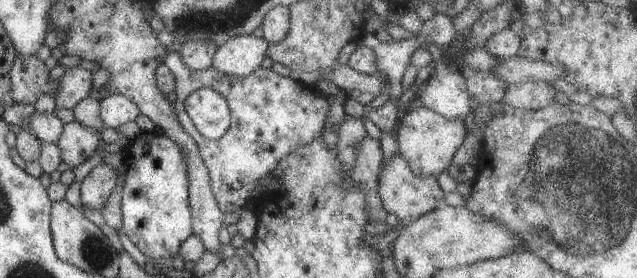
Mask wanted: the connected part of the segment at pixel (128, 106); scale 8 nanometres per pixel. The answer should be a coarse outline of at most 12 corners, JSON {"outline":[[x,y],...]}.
{"outline":[[121,94],[98,103],[104,129],[135,120],[135,104]]}

